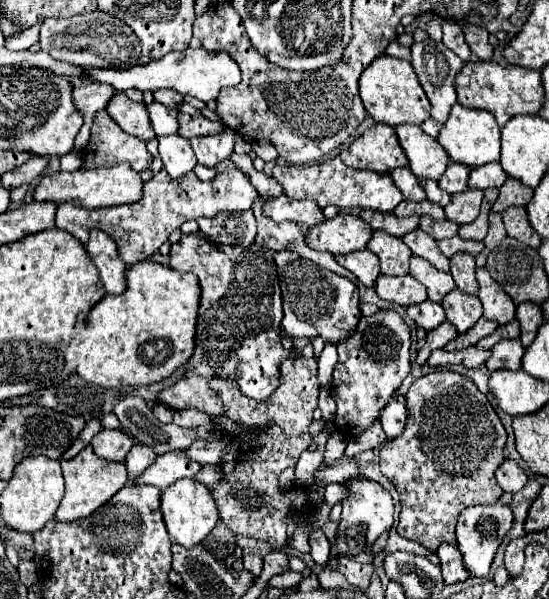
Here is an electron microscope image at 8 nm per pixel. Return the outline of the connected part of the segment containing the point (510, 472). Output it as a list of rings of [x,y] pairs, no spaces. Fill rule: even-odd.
[[[509,458],[497,468],[495,478],[497,478],[499,486],[503,488],[503,492],[511,492],[511,494],[519,492],[527,482],[527,476],[525,476],[523,468],[517,466],[517,462],[513,462]]]

